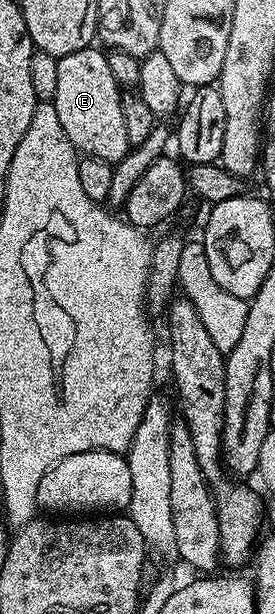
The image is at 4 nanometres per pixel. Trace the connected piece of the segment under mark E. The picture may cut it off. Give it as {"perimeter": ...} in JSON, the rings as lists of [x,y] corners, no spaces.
{"perimeter":[[[90,47],[57,58],[57,66],[59,87],[55,87],[52,102],[59,114],[59,123],[63,123],[63,131],[67,131],[67,139],[71,139],[78,154],[110,163],[124,159],[131,146],[127,139],[127,126],[123,124],[123,89],[111,75],[106,54],[100,48]]]}

